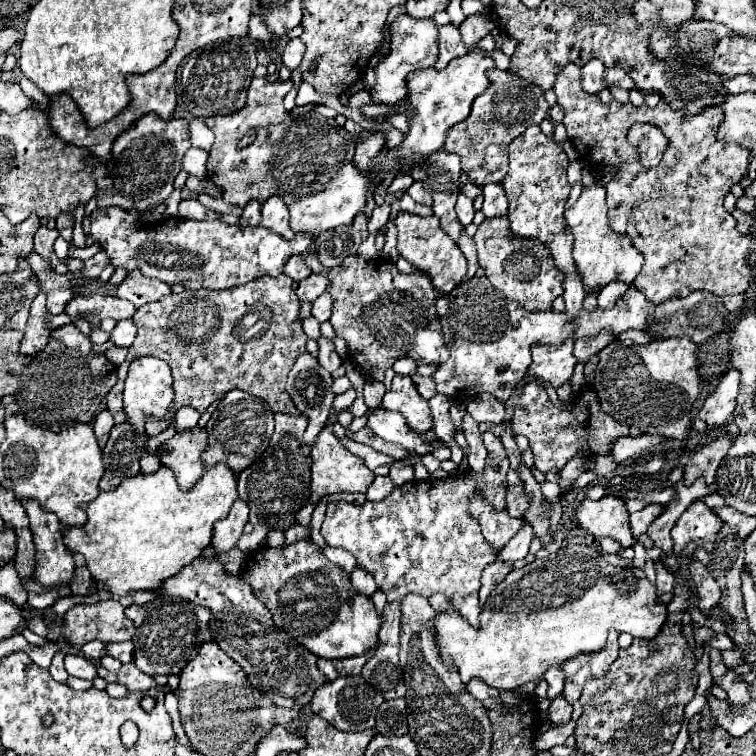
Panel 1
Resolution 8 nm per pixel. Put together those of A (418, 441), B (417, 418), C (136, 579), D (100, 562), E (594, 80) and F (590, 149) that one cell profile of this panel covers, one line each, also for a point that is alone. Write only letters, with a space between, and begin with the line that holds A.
A
B
C D
E
F

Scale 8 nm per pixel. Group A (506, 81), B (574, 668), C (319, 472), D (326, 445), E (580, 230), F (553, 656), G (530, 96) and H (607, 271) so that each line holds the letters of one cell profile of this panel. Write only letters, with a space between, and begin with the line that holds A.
A G
B
C D
E H
F

